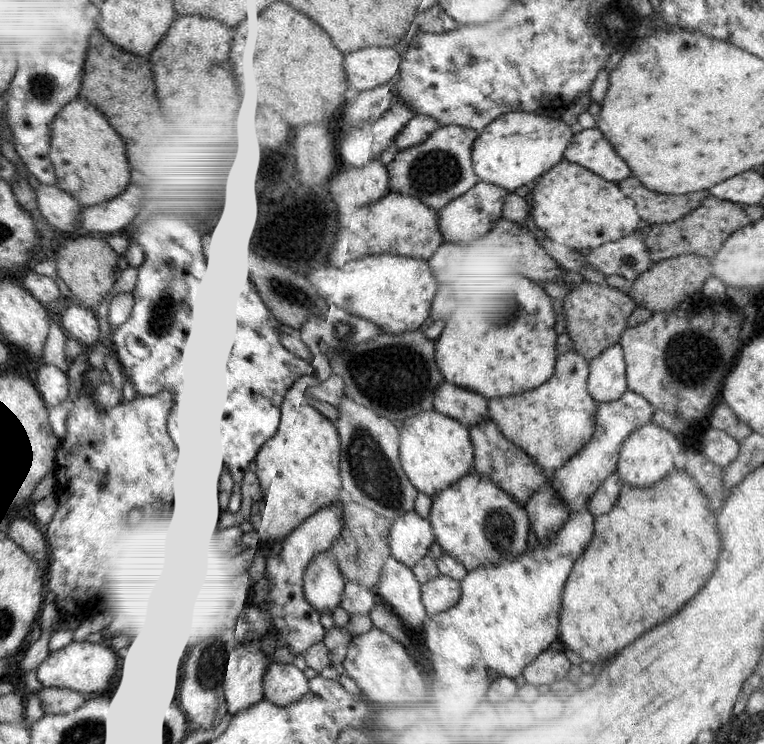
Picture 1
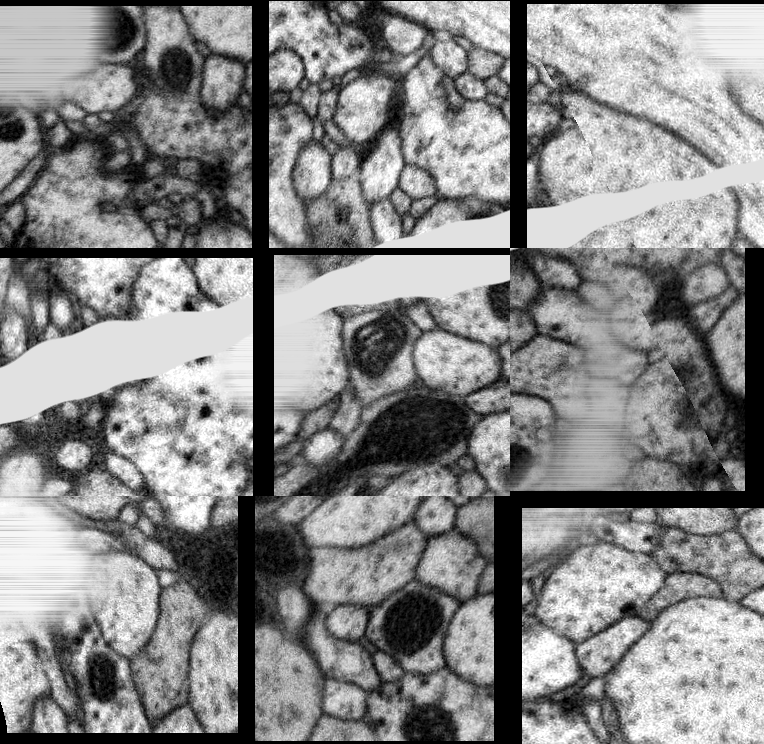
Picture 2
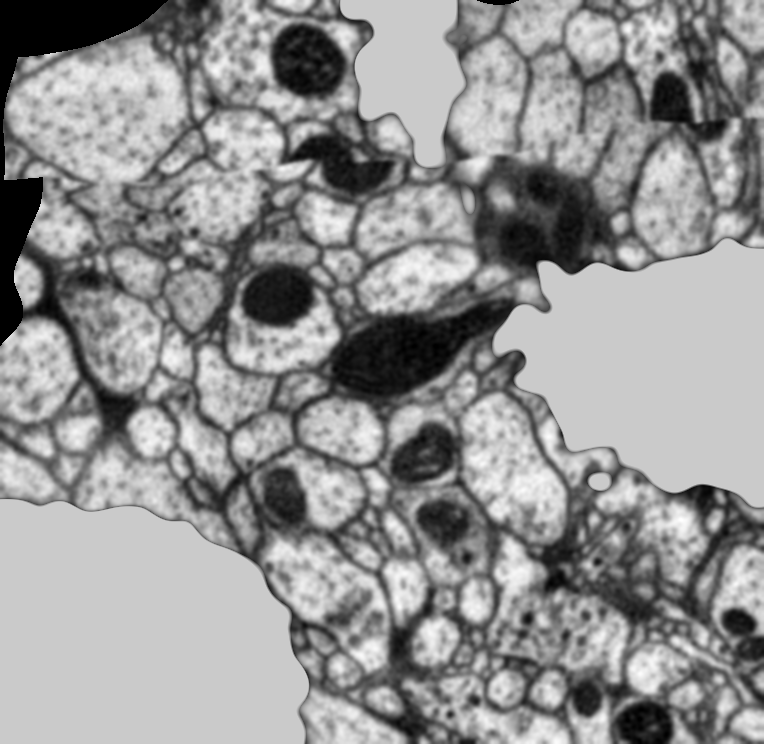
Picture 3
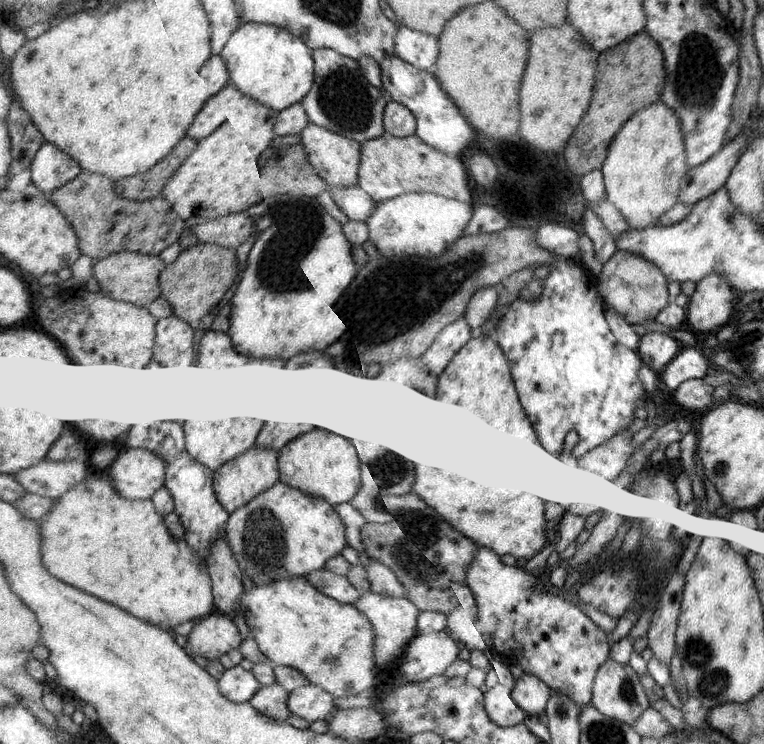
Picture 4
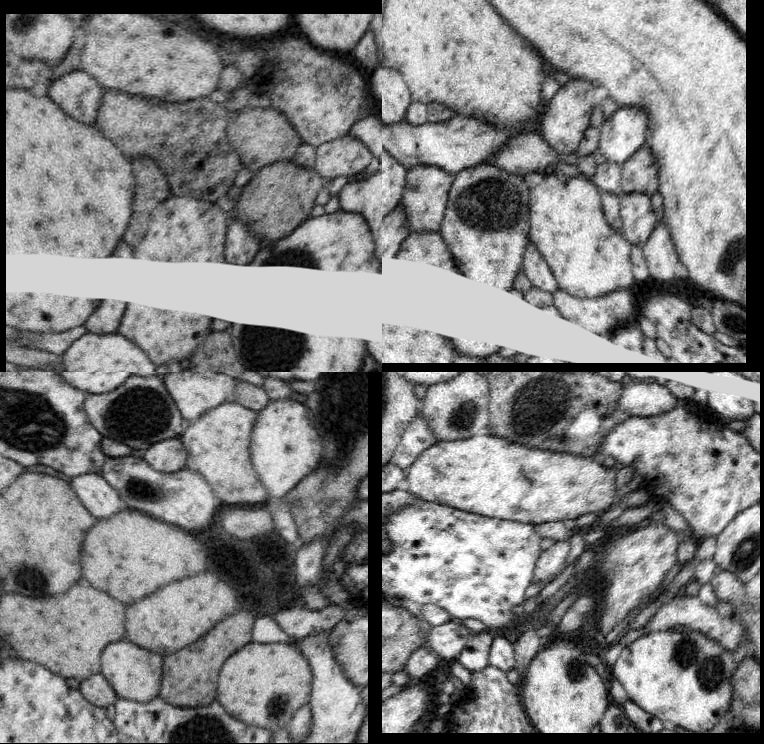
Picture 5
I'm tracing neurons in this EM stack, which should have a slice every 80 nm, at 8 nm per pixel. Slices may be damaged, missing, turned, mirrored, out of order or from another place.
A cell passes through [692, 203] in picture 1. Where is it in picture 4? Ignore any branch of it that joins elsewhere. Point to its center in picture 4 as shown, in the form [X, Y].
[146, 186]

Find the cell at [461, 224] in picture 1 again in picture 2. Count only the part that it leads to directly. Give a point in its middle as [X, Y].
[449, 562]

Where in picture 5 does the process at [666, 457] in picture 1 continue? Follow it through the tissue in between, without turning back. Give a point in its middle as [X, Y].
[388, 98]

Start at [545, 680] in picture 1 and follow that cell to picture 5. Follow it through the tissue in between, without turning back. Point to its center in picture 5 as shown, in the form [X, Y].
[566, 124]

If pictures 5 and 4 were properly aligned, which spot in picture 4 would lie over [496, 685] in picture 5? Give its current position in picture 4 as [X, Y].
[718, 382]

